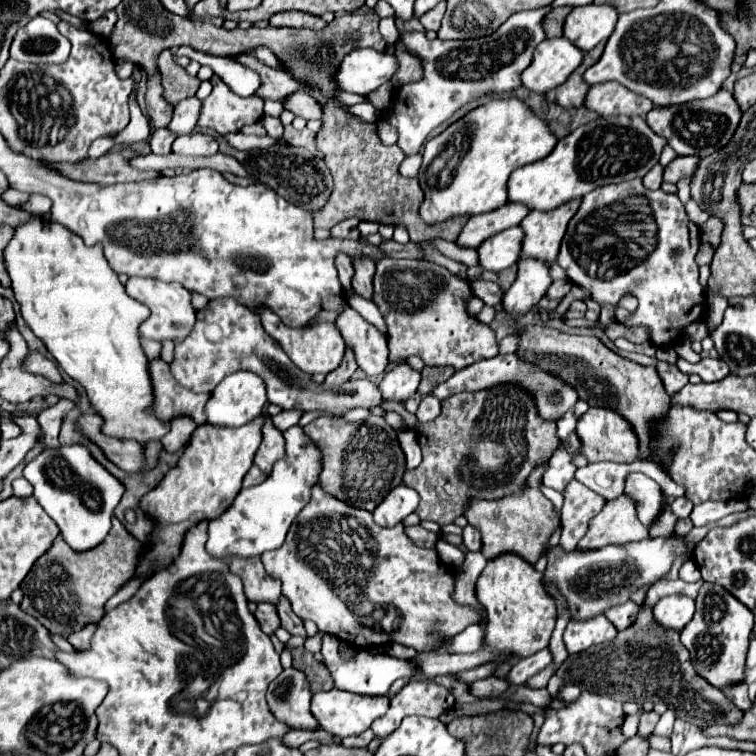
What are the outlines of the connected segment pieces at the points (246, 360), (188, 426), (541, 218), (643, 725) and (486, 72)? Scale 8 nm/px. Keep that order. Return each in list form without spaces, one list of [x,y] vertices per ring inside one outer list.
[[[214,299],[208,311],[198,311],[198,321],[192,333],[176,345],[176,359],[170,365],[176,381],[194,391],[206,393],[214,391],[216,385],[230,373],[240,369],[254,371],[266,381],[268,403],[280,409],[300,409],[300,411],[328,411],[332,415],[344,415],[350,409],[380,407],[386,399],[376,383],[370,379],[356,379],[342,383],[342,387],[326,389],[322,383],[314,383],[312,375],[300,371],[284,353],[284,349],[262,329],[258,315],[248,307],[236,303],[236,299]]]
[[[178,417],[174,419],[174,423],[170,423],[172,429],[162,437],[162,447],[168,453],[176,453],[178,449],[182,449],[186,445],[186,441],[190,439],[192,431],[196,429],[196,423],[188,417]]]
[[[572,199],[570,203],[558,207],[558,211],[530,211],[520,223],[526,233],[522,243],[522,259],[534,257],[548,263],[556,261],[568,221],[576,215],[578,207],[580,199]]]
[[[650,711],[650,713],[642,713],[638,733],[640,733],[640,735],[650,735],[650,733],[652,733],[652,729],[656,727],[658,719],[660,719],[660,715],[658,715],[658,713],[654,713],[654,711]]]
[[[540,7],[530,11],[514,13],[498,31],[488,37],[468,39],[468,41],[442,41],[426,39],[422,33],[408,33],[400,39],[410,51],[420,55],[424,67],[424,79],[418,83],[408,83],[394,91],[392,97],[392,119],[390,123],[400,133],[400,149],[406,155],[416,155],[424,145],[428,133],[436,129],[444,119],[448,119],[464,103],[478,99],[488,93],[506,93],[522,85],[520,75],[532,63],[532,53],[546,39],[542,29],[542,19],[552,11],[552,7]]]

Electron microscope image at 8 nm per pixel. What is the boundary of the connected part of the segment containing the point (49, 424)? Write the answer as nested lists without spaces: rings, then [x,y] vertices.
[[[60,399],[56,405],[46,407],[38,413],[38,423],[42,427],[42,437],[40,443],[44,449],[58,449],[58,431],[62,425],[62,417],[66,411],[70,411],[74,407],[74,401],[70,399]]]

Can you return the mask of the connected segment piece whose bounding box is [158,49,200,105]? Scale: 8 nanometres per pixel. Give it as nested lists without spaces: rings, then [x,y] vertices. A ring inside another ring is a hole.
[[[162,51],[158,57],[158,65],[164,71],[162,75],[162,87],[164,87],[164,97],[166,101],[170,101],[172,105],[178,103],[178,99],[186,99],[186,97],[194,97],[200,85],[198,77],[190,77],[182,67],[178,67],[172,61],[172,51]]]

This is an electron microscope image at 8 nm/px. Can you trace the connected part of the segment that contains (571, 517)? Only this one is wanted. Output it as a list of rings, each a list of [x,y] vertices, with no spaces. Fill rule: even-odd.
[[[572,479],[570,485],[566,485],[562,507],[562,537],[560,537],[560,547],[564,551],[572,551],[578,545],[578,541],[588,531],[590,519],[600,513],[604,503],[606,501],[598,493],[590,491],[576,479]]]

